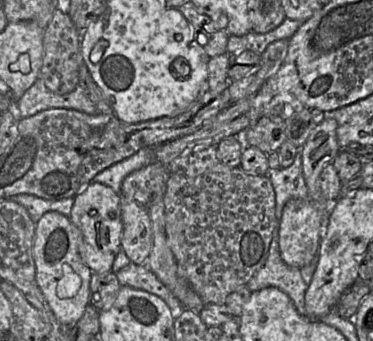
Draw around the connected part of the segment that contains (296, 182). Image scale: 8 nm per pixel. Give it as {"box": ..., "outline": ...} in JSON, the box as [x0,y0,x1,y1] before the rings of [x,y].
{"box":[269,147,309,219],"outline":[[[297,147],[294,161],[284,168],[269,168],[270,178],[276,195],[276,218],[281,219],[285,204],[291,199],[309,199],[308,188],[302,170],[302,147]]]}

